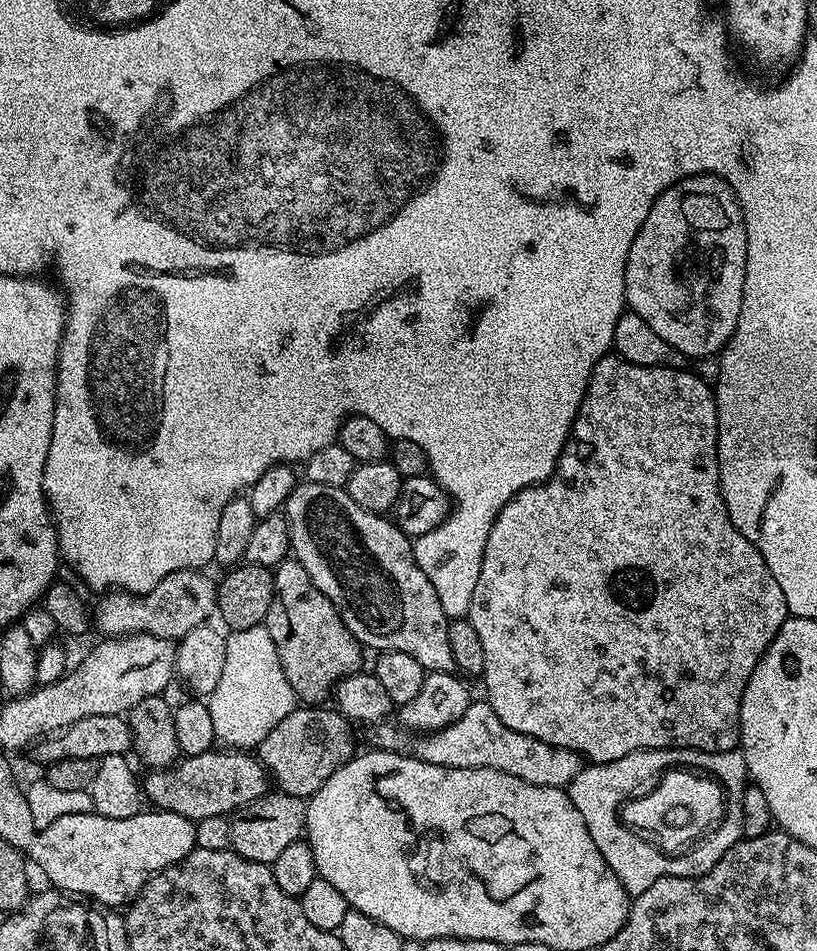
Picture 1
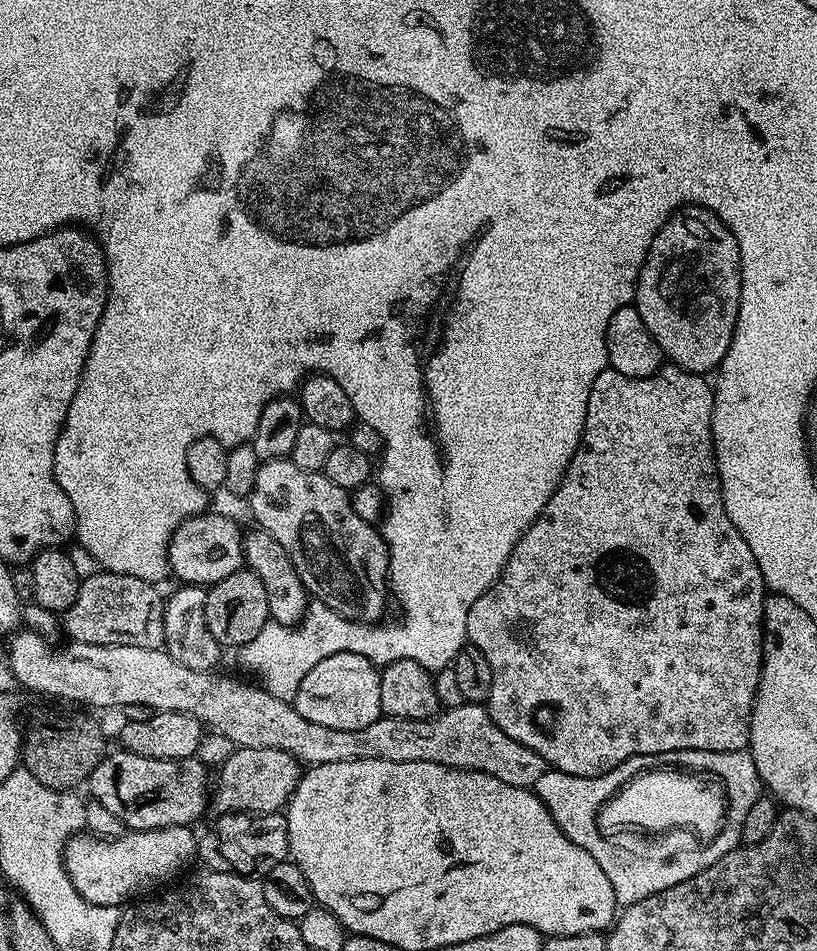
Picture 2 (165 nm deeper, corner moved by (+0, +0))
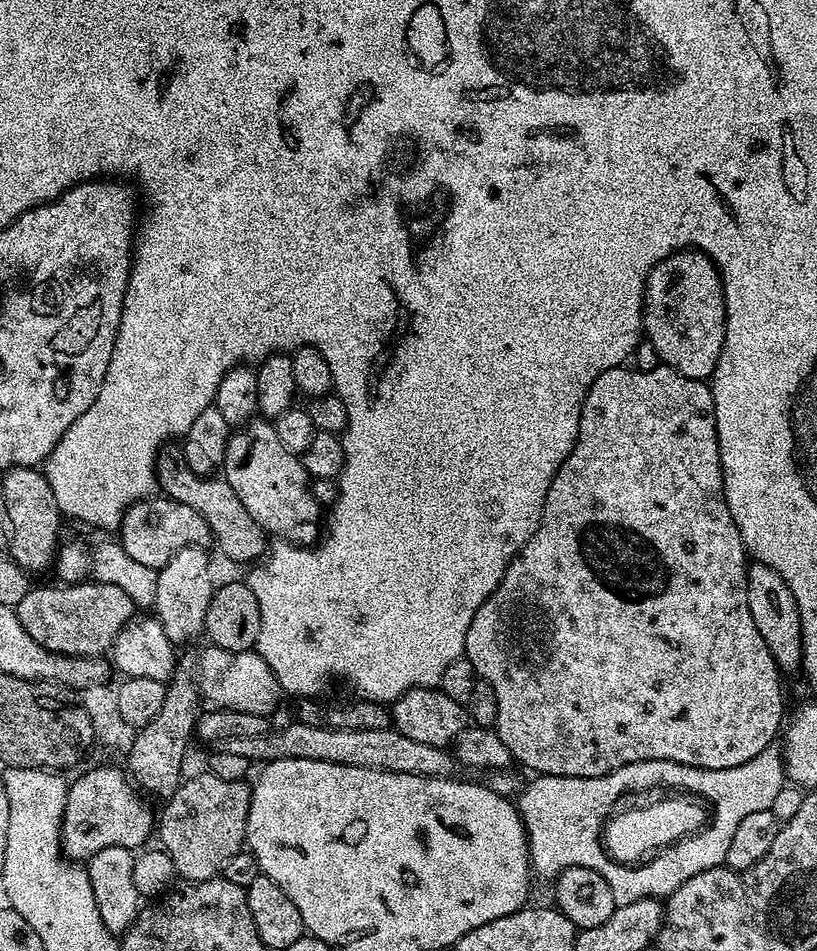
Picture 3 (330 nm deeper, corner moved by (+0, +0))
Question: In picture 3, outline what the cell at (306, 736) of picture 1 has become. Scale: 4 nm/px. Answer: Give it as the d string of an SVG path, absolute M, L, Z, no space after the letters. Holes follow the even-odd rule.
M201 771L201 776L192 776L183 781L173 796L167 797L164 813L158 816L159 847L173 860L175 875L184 882L215 880L220 872L245 847L248 835L248 815L252 801L251 787L244 780L227 781L213 772Z

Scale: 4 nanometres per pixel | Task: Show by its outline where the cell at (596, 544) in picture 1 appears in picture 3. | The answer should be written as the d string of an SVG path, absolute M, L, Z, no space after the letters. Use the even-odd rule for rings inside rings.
M621 366L621 367L618 367L618 368L611 368L611 369L610 369L610 370L606 370L606 371L605 371L605 372L604 372L604 373L603 373L603 374L602 374L602 375L601 375L601 376L600 376L600 377L599 377L599 378L597 378L597 380L596 380L596 381L595 381L595 382L594 382L594 386L590 386L590 390L589 390L589 391L588 391L588 393L587 393L587 394L586 394L586 398L585 398L585 399L584 399L584 403L583 403L583 404L581 404L581 406L580 406L580 429L579 429L579 430L578 430L578 438L577 438L577 439L576 439L576 445L575 445L575 446L573 446L573 448L572 448L572 449L571 449L571 450L570 450L570 454L569 454L569 455L568 455L568 457L567 457L567 458L565 458L565 460L564 460L564 461L562 461L562 463L560 463L560 469L559 469L559 470L558 470L558 471L557 471L557 472L556 472L556 473L555 473L555 474L554 474L554 478L553 478L553 479L552 479L552 481L551 481L551 482L550 482L550 486L549 486L549 487L548 487L548 493L547 493L547 494L546 494L546 498L545 498L545 499L544 499L544 512L543 512L543 514L541 514L541 516L540 516L540 525L539 525L539 526L538 526L538 530L534 530L534 534L533 534L533 535L532 535L532 537L531 537L531 538L530 538L530 539L528 539L528 541L527 541L527 542L526 542L526 546L522 546L522 547L521 547L521 548L520 548L520 553L519 553L519 554L518 554L518 555L517 555L517 556L515 556L515 558L514 558L514 559L512 559L512 561L510 561L510 562L509 562L509 564L508 564L508 569L507 569L507 570L506 570L506 574L505 574L505 575L504 575L504 577L503 577L503 578L502 578L502 582L498 582L498 586L497 586L497 587L496 587L496 589L495 589L495 590L493 590L493 592L492 592L492 593L491 593L491 594L490 594L490 598L486 598L486 602L482 602L482 606L478 606L478 614L474 614L474 622L470 622L470 630L466 630L466 642L465 642L465 643L464 643L464 656L465 656L465 657L466 657L466 659L467 659L467 660L469 660L469 661L470 661L470 663L472 663L472 665L473 665L473 666L474 666L474 670L475 670L475 671L476 671L476 675L477 675L477 677L479 677L479 679L481 679L481 680L485 680L485 681L486 681L486 682L487 682L487 684L489 684L489 685L490 685L490 686L494 686L494 694L495 694L495 695L496 695L496 697L497 697L497 698L498 698L498 718L497 718L497 719L496 719L496 722L495 722L495 725L494 725L494 730L495 730L495 732L496 732L496 733L497 733L497 734L498 734L498 738L502 738L502 742L506 742L506 750L510 750L510 754L511 754L511 755L512 755L512 758L513 758L513 761L515 761L515 763L516 763L516 764L517 764L517 765L518 765L518 764L519 764L519 763L520 763L520 764L525 764L525 766L526 766L526 767L528 767L528 768L529 768L529 770L530 770L530 771L532 771L532 774L539 774L539 775L541 775L541 776L577 776L577 777L578 777L578 778L594 778L594 777L595 777L595 776L605 776L605 775L606 775L606 774L610 774L610 773L611 773L611 772L613 772L613 771L614 771L614 770L618 770L618 769L619 769L619 768L621 768L621 767L622 767L622 766L626 766L626 765L627 765L627 764L633 764L633 763L634 763L634 762L642 762L642 761L643 761L643 760L669 760L669 761L670 761L670 762L678 762L678 763L679 763L679 764L685 764L685 765L686 765L686 766L694 766L694 767L695 767L695 768L709 768L709 769L710 769L710 770L722 770L722 769L723 769L723 768L733 768L733 767L734 767L734 766L742 766L742 762L750 762L750 758L754 758L754 757L755 757L755 756L757 756L757 755L758 755L758 754L762 754L762 750L766 750L766 749L767 749L767 748L770 748L770 747L773 747L773 744L774 744L774 741L775 741L775 740L772 740L772 739L774 739L774 738L775 738L775 736L776 736L776 739L777 739L777 737L779 737L779 736L780 736L780 735L781 735L781 732L782 732L782 725L783 725L783 724L784 724L784 723L785 723L785 720L786 720L786 712L785 712L785 716L784 716L784 692L783 692L783 690L782 690L782 689L780 689L780 676L782 676L782 672L781 672L781 669L779 669L779 668L777 668L777 667L776 667L776 659L775 659L775 658L774 658L774 657L773 657L773 656L772 656L772 655L771 655L771 654L770 654L770 650L769 650L769 649L768 649L768 647L767 647L767 646L766 646L766 642L765 642L765 641L764 641L764 639L763 639L763 638L762 638L762 634L758 634L758 626L754 626L754 618L750 618L750 602L746 602L746 574L747 574L747 573L748 573L748 566L749 566L749 563L750 563L750 560L749 560L749 557L748 557L748 556L747 556L747 555L746 555L746 549L745 549L745 546L744 546L744 543L743 543L743 542L742 542L742 538L741 538L741 537L740 537L740 531L739 531L739 530L738 530L738 526L737 526L737 525L736 525L736 523L735 523L735 522L734 522L734 518L733 518L733 517L732 517L732 515L731 515L731 514L730 514L730 510L729 510L729 509L728 509L728 503L727 503L727 502L726 502L726 498L725 498L725 497L724 497L724 475L723 475L723 474L722 474L722 470L721 470L721 469L720 469L720 447L719 447L719 446L718 446L718 438L717 438L717 437L716 437L716 415L715 415L715 414L714 414L714 398L713 398L713 397L712 397L712 390L711 390L711 387L709 387L709 385L708 385L708 384L707 384L707 383L705 383L705 381L702 381L702 380L695 380L695 379L694 379L694 378L686 378L686 377L685 377L685 376L683 376L683 375L682 375L682 374L678 374L678 373L677 373L677 372L676 372L676 371L674 371L674 369L672 369L672 368L665 368L665 367L663 367L663 366L661 366L661 367L659 367L659 368L655 368L655 369L654 369L654 370L650 370L650 371L649 371L649 372L641 372L641 371L639 371L639 370L637 370L637 369L636 369L636 368L635 368L635 367L632 367L632 366Z

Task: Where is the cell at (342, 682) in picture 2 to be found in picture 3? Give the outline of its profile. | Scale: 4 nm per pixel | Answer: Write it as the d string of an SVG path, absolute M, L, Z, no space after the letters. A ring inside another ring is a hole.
M211 646L205 648L205 652L200 656L200 665L194 668L201 697L207 703L209 700L209 705L218 708L232 708L235 712L268 716L268 704L275 702L276 695L281 695L282 689L264 659L254 650L227 652Z

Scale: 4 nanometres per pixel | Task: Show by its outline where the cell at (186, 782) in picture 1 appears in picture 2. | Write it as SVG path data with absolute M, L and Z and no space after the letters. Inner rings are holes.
M117 750L109 751L102 762L92 772L90 785L91 795L114 818L118 818L124 824L125 829L131 831L148 831L155 828L170 826L192 826L195 820L207 809L210 804L210 772L209 769L198 759L191 760L159 760L158 758L142 758L142 754L134 754Z

